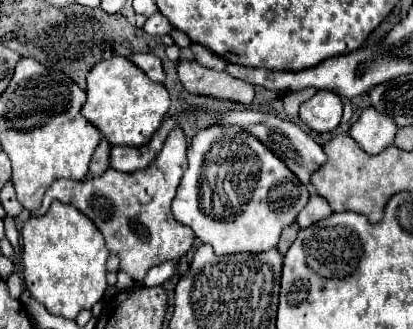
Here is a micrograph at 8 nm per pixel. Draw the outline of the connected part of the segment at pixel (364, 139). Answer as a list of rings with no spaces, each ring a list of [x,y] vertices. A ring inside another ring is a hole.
[[[369,106],[361,112],[349,134],[367,154],[379,154],[385,148],[393,146],[397,126],[395,122],[391,122],[391,118],[379,114],[373,106]]]

